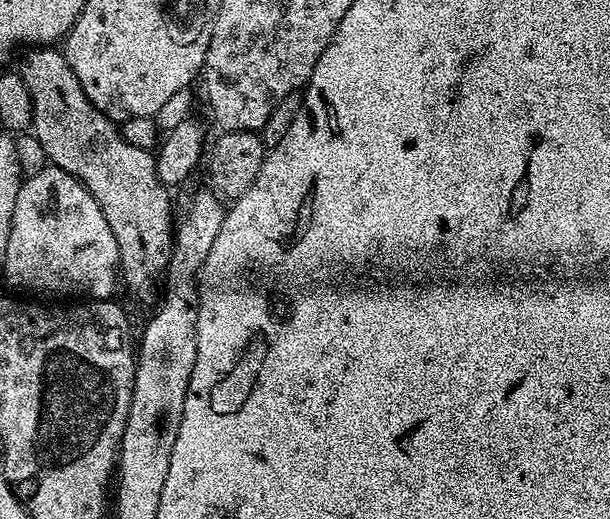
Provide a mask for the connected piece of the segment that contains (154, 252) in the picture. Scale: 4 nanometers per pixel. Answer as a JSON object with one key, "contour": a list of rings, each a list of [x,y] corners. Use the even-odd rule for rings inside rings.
{"contour":[[[40,45],[32,51],[24,59],[24,69],[22,68],[22,76],[26,83],[26,88],[30,91],[30,97],[33,99],[33,119],[32,126],[30,128],[31,134],[34,136],[35,142],[38,144],[39,150],[44,150],[44,155],[49,164],[58,169],[62,169],[66,173],[70,173],[76,178],[76,180],[86,188],[94,197],[94,201],[98,201],[98,209],[102,209],[102,217],[106,217],[106,225],[110,225],[110,233],[114,233],[114,237],[118,241],[118,257],[120,262],[118,264],[118,275],[124,283],[141,299],[144,303],[155,304],[162,295],[162,280],[168,269],[168,258],[172,252],[172,245],[174,242],[174,223],[172,225],[172,199],[168,196],[170,193],[169,188],[164,185],[162,180],[159,179],[159,175],[156,172],[156,156],[149,148],[139,147],[138,145],[130,145],[124,139],[124,132],[119,126],[107,116],[103,115],[96,108],[86,93],[83,92],[82,85],[79,84],[78,77],[75,76],[74,69],[64,58],[63,54],[59,50],[53,49],[48,45]]]}

